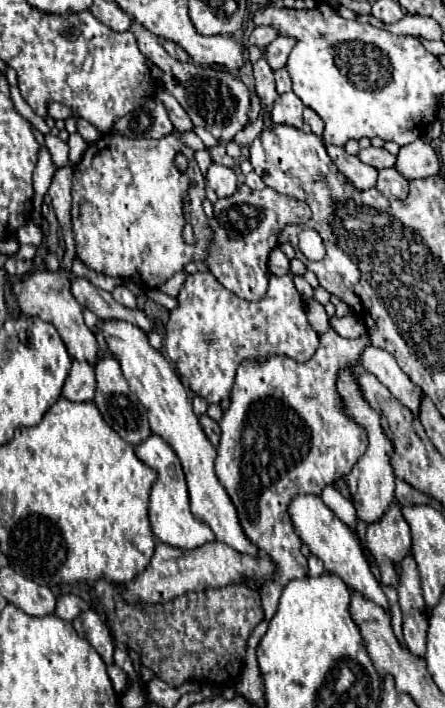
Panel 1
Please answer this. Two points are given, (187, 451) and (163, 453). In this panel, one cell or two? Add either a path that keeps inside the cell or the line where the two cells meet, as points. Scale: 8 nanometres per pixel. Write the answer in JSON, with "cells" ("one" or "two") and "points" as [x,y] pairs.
{"cells":"two","points":[[152,433],[161,436],[179,457],[186,478],[191,512],[199,520],[208,524],[210,528]]}

